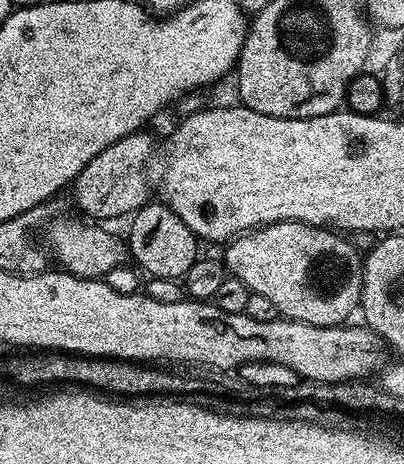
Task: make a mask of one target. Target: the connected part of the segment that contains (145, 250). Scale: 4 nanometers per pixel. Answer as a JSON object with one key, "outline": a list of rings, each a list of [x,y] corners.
{"outline":[[[147,203],[132,214],[131,220],[128,222],[128,224],[130,223],[129,237],[127,236],[128,252],[137,260],[133,260],[136,268],[145,273],[149,272],[150,278],[184,278],[187,270],[197,262],[199,239],[193,234],[191,227],[187,227],[187,223],[183,223],[183,219],[179,219],[179,215],[174,209],[164,203],[153,204]]]}

